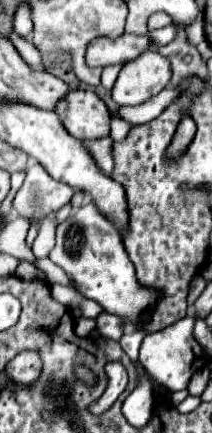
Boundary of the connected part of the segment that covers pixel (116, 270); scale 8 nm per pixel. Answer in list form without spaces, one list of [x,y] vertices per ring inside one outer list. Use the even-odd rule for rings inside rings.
[[[94,203],[80,207],[56,227],[56,247],[52,249],[50,259],[64,269],[84,297],[94,299],[104,311],[114,313],[124,321],[136,321],[136,317],[152,309],[152,289],[140,289],[140,285],[136,285],[134,265],[124,249],[120,233]]]

